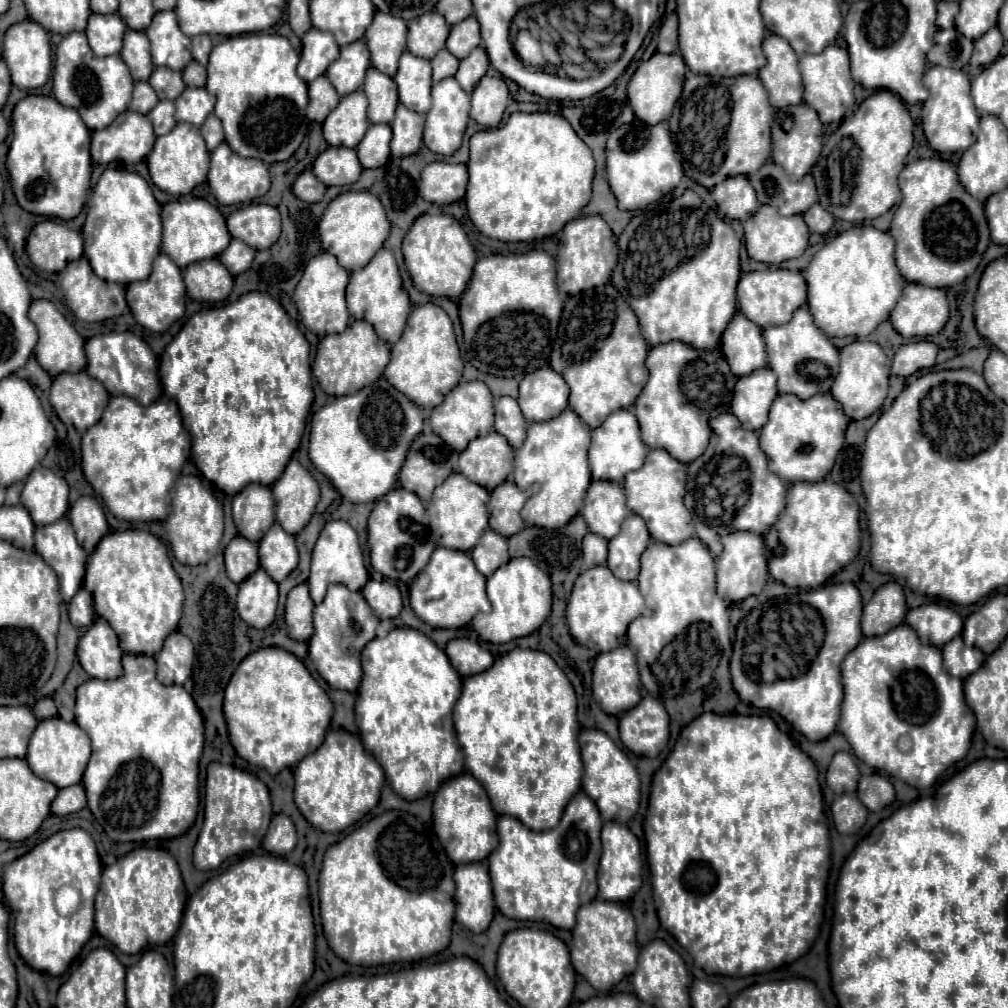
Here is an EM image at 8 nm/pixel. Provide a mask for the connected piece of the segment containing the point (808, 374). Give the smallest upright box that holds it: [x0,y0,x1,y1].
[764,306,838,398]

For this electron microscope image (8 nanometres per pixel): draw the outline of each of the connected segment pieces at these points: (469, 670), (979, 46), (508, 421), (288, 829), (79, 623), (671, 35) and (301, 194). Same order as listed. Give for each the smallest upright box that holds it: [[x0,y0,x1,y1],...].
[[446,638,494,678],[970,26,1002,66],[496,396,526,448],[262,814,296,856],[68,588,94,628],[658,14,678,54],[292,170,326,204]]

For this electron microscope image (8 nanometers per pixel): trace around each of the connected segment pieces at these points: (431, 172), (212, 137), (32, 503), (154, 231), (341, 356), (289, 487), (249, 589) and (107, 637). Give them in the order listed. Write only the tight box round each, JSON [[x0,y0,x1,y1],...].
[[420,162,468,206],[200,114,224,152],[22,466,68,526],[82,167,162,286],[312,320,390,396],[272,458,320,534],[236,568,278,628],[76,618,122,680]]

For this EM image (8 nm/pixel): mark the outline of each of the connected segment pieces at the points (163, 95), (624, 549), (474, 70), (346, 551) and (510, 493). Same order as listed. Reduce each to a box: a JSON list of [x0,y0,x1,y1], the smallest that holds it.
[[148,68,186,100],[608,514,650,582],[454,48,488,94],[308,520,368,604],[488,480,528,538]]

